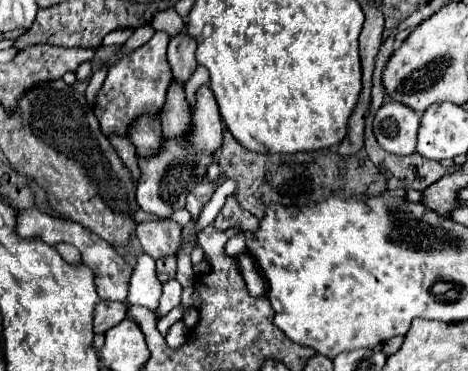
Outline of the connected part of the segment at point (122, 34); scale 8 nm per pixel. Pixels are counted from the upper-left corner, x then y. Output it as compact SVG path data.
M117 29L117 31L111 31L109 35L105 35L103 45L123 45L131 35L133 35L133 29Z

